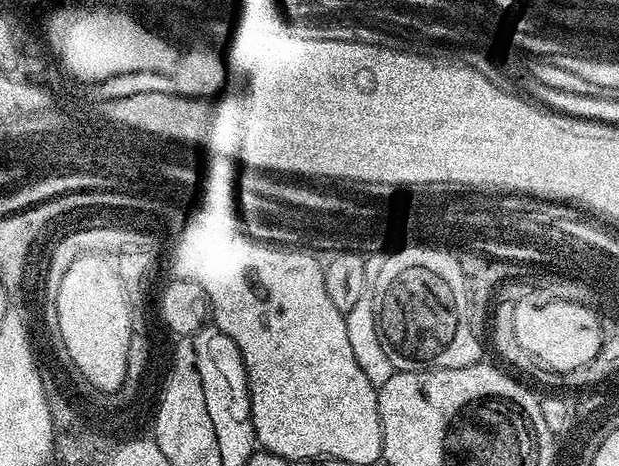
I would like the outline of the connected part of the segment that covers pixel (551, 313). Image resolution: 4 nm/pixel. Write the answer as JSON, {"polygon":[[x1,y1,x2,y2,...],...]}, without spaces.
{"polygon":[[564,299,547,301,537,307,534,301,523,301,515,309,515,333,516,340,524,345,529,352,535,351,541,359,547,362,554,361,555,367,577,366,578,362,585,361,592,356,595,349,596,325,594,319,599,312,584,304,570,303]]}

